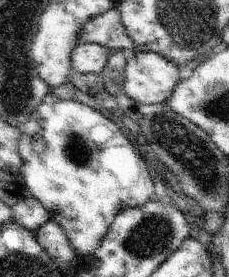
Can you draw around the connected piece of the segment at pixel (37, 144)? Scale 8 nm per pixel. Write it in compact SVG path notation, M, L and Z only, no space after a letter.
M73 100L54 104L43 102L30 113L30 119L21 127L19 153L22 157L24 185L46 210L50 218L64 229L72 249L79 257L94 253L100 241L106 236L112 221L126 207L142 207L155 198L155 185L146 161L137 147L126 140L120 129L94 109Z

